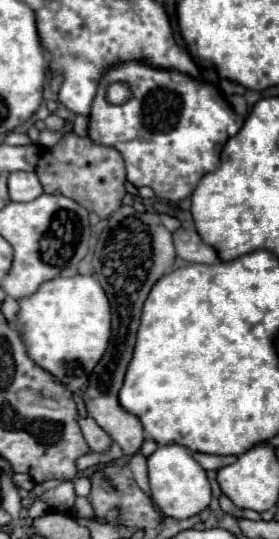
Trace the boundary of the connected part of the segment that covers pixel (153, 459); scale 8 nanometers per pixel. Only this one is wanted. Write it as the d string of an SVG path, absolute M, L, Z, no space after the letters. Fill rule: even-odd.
M179 444L159 446L147 458L147 466L149 466L151 498L165 516L175 520L185 520L195 514L201 514L209 506L211 486L207 480L207 472L201 468L201 464L191 456L191 452L185 446Z

